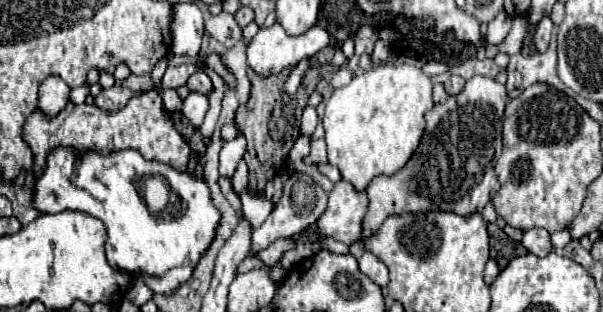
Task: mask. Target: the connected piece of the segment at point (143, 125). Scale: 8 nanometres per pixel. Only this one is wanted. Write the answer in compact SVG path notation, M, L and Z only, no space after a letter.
M145 91L129 99L129 103L117 111L117 113L105 113L97 105L73 105L67 103L67 107L47 121L41 111L33 111L27 117L27 123L23 127L23 139L29 143L35 163L33 163L33 175L39 177L45 171L47 155L57 147L71 147L85 151L97 151L103 155L121 151L121 149L135 149L149 161L167 163L173 169L187 169L189 163L189 143L183 141L183 137L173 127L173 121L165 117L165 109L161 103L161 97L157 91Z

